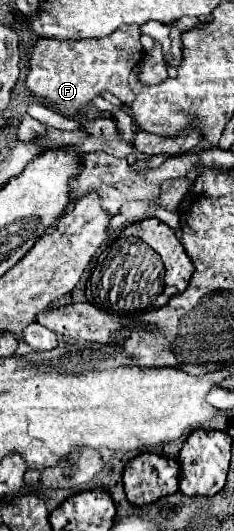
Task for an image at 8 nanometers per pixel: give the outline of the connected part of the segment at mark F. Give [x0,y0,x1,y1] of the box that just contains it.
[25,25,143,115]

